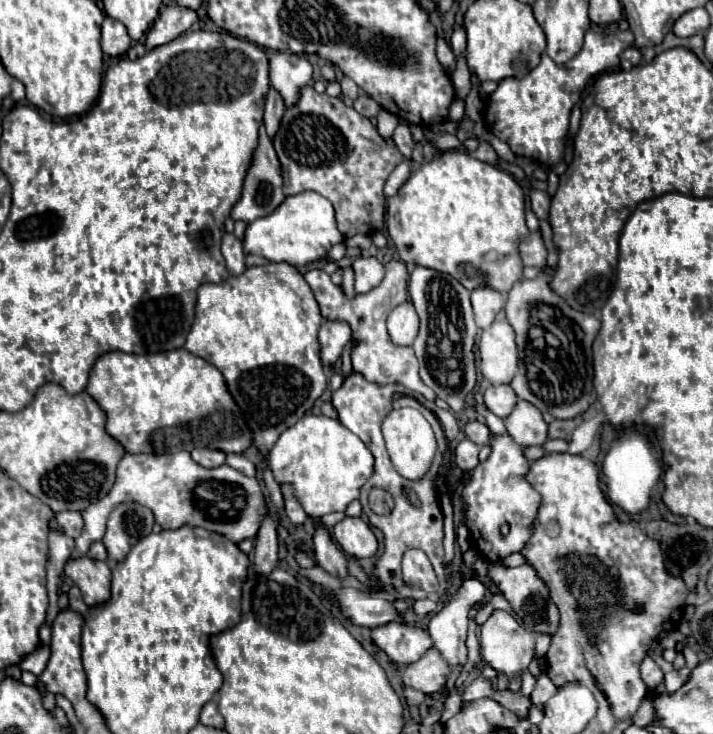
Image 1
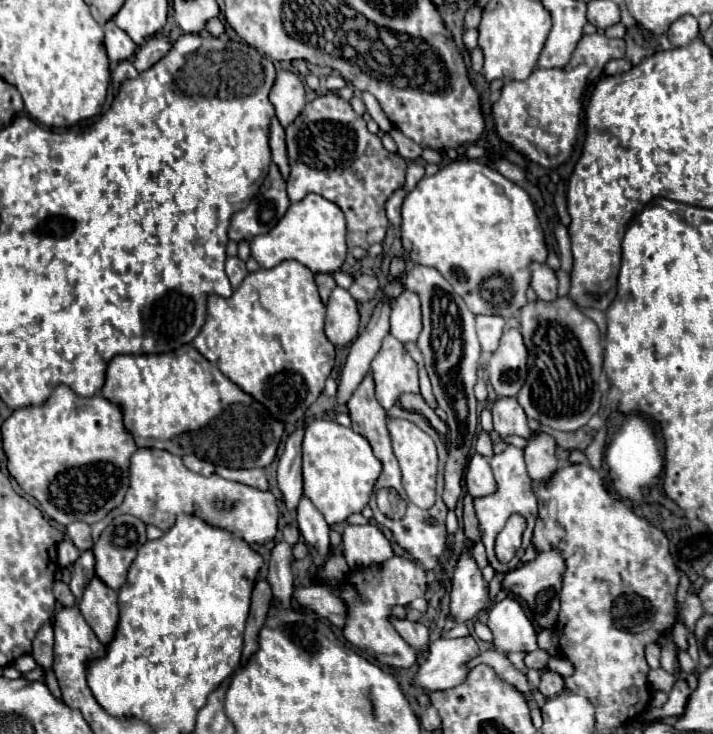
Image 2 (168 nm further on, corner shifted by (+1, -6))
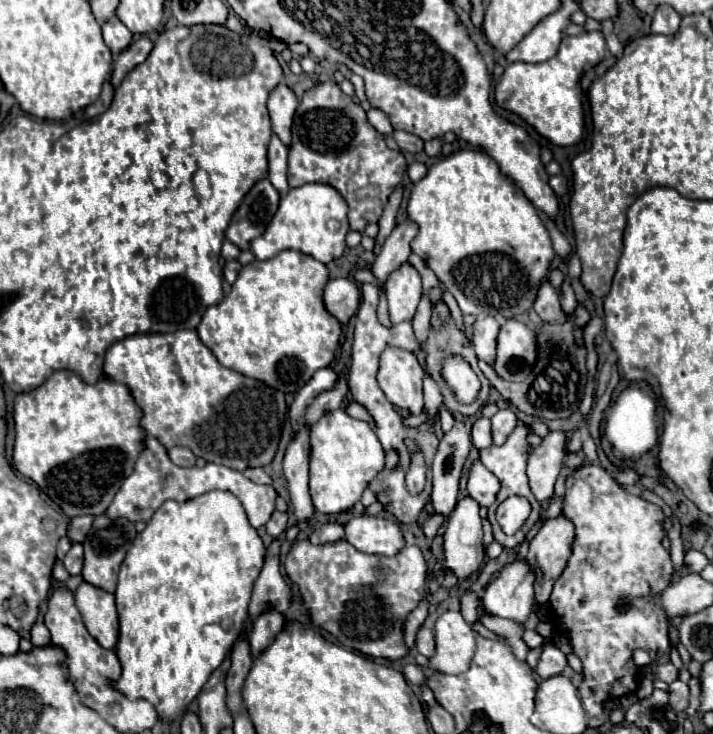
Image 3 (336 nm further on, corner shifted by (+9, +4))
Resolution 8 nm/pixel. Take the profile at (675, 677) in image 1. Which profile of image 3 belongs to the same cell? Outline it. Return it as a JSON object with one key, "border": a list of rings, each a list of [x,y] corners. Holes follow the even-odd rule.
{"border":[[[680,679],[670,683],[670,705],[676,709],[676,711],[686,711],[688,709],[688,695],[690,695],[690,689],[686,683],[682,683]]]}

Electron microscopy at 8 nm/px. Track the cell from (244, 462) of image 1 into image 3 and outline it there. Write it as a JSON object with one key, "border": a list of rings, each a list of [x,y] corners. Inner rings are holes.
{"border":[[[256,467],[256,469],[246,469],[246,471],[244,471],[244,475],[246,475],[248,479],[252,479],[254,483],[266,483],[266,485],[270,485],[270,483],[272,483],[270,475],[268,475],[264,469],[260,469],[260,467]]]}

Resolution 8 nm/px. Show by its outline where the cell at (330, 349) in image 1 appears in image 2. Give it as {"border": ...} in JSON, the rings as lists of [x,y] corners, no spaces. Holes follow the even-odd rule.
{"border":[[[336,287],[328,299],[326,307],[326,327],[324,333],[334,347],[344,347],[352,343],[358,335],[360,317],[356,311],[356,301],[342,287]]]}

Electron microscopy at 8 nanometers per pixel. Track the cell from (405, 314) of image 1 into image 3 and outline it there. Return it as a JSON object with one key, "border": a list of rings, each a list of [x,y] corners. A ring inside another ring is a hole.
{"border":[[[404,263],[400,269],[392,271],[386,279],[386,297],[390,307],[390,321],[402,323],[414,317],[420,301],[420,273],[412,265]]]}

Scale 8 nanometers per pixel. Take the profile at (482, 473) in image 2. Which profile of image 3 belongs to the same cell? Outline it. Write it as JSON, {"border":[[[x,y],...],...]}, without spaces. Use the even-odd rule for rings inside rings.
{"border":[[[476,461],[468,477],[468,495],[474,497],[482,507],[490,507],[496,501],[498,491],[500,491],[498,477],[490,473],[480,461]]]}

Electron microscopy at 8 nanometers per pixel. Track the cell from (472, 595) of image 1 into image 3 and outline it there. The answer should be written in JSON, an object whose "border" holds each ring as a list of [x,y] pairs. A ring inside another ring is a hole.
{"border":[[[464,497],[456,503],[448,517],[448,529],[444,535],[446,565],[456,577],[470,577],[478,573],[484,561],[482,545],[482,519],[480,505],[472,497]]]}

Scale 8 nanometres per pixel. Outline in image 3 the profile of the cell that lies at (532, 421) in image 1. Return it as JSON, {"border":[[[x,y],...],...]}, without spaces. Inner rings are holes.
{"border":[[[550,431],[542,445],[536,447],[528,459],[528,479],[534,497],[544,503],[554,495],[554,483],[562,469],[562,459],[566,455],[566,433]]]}

